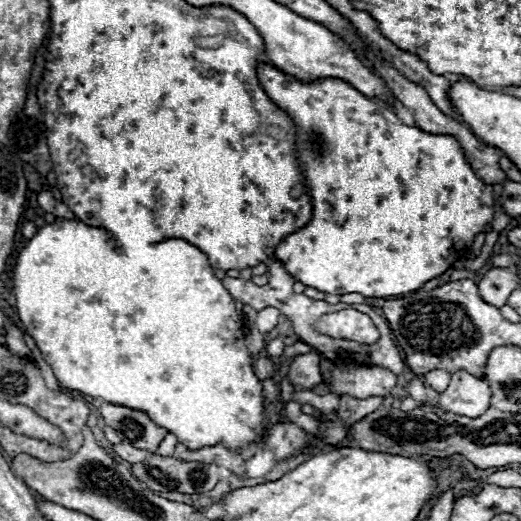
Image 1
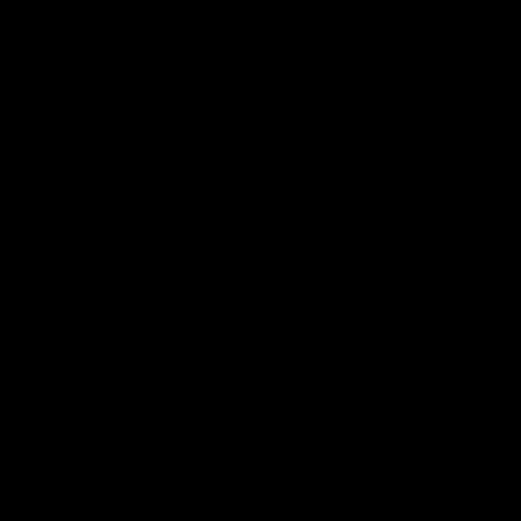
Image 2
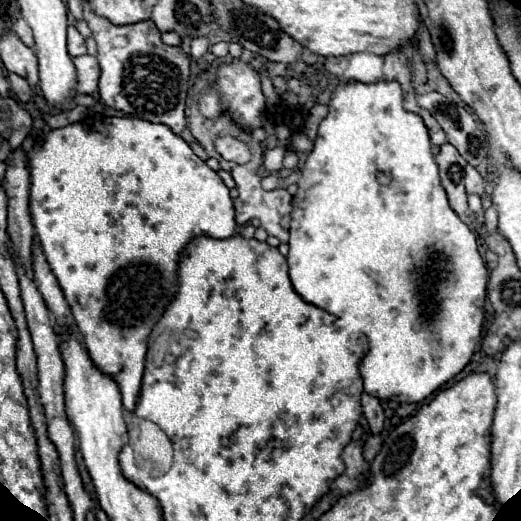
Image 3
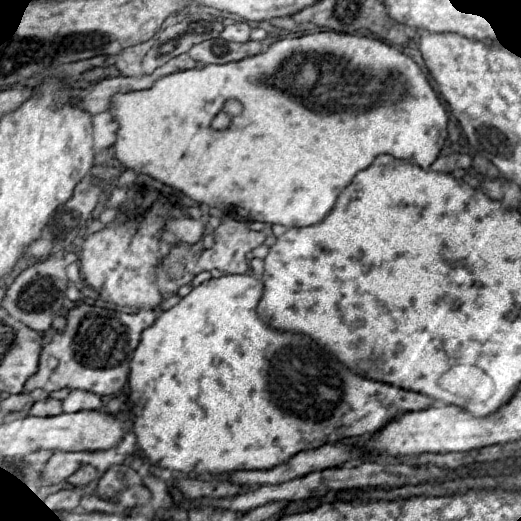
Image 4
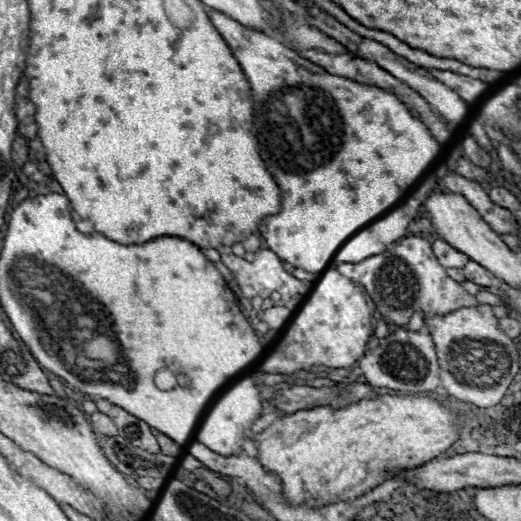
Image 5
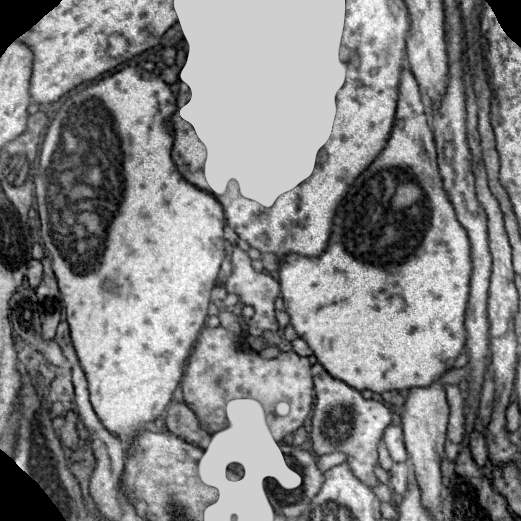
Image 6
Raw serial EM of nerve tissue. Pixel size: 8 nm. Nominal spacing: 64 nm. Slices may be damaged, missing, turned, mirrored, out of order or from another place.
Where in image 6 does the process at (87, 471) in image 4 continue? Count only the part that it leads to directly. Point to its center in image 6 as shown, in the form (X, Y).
(477, 445)

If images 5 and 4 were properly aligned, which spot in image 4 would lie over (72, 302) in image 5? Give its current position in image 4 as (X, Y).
(348, 98)

